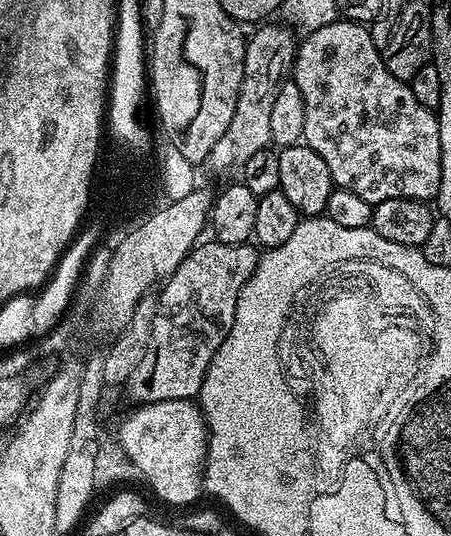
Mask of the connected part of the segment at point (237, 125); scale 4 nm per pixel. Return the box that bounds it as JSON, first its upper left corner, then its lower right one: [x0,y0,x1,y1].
[209,22,297,168]

